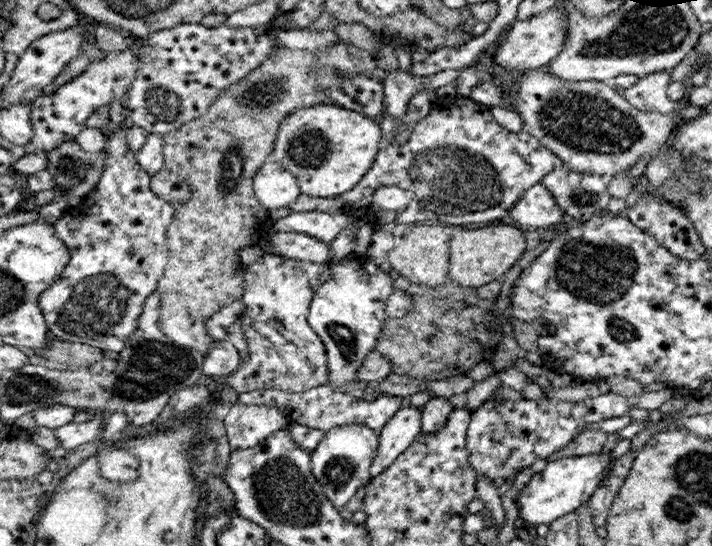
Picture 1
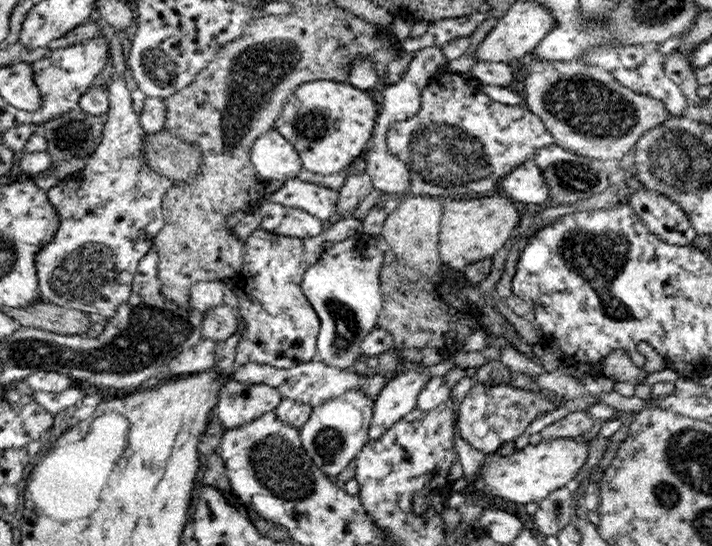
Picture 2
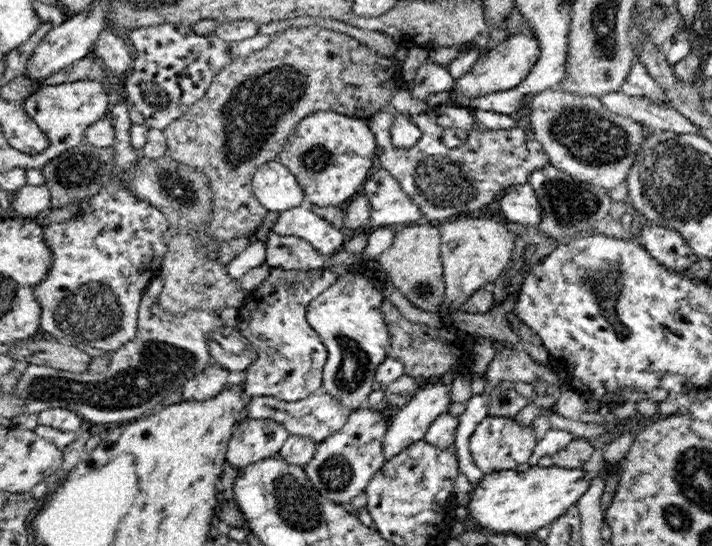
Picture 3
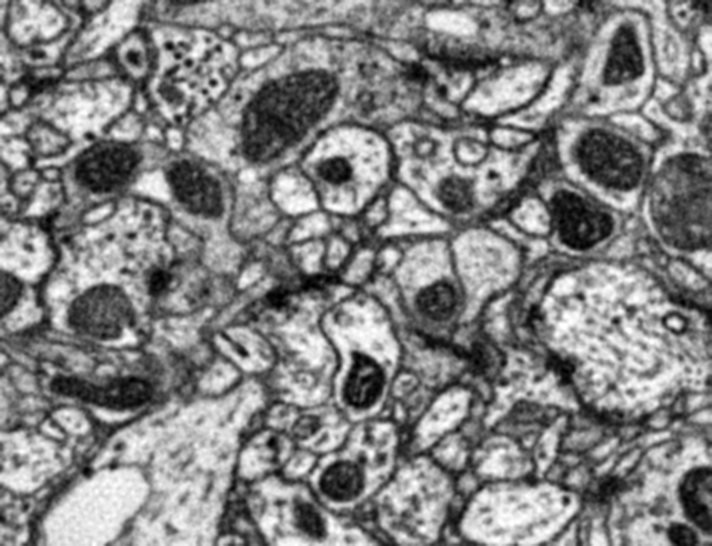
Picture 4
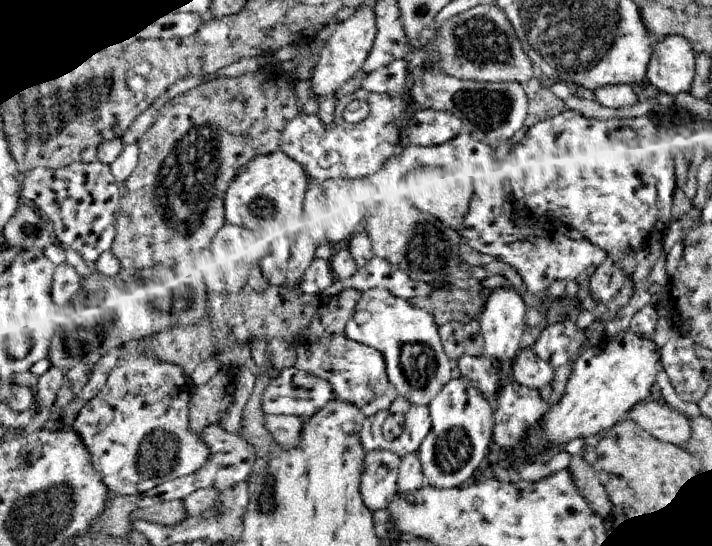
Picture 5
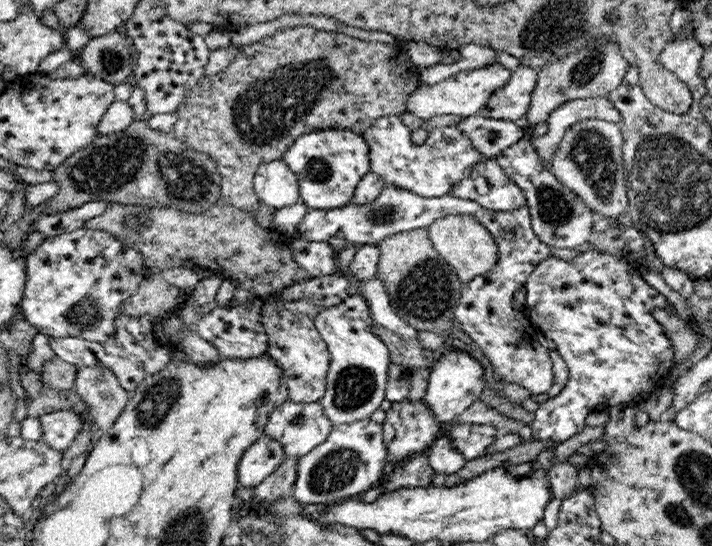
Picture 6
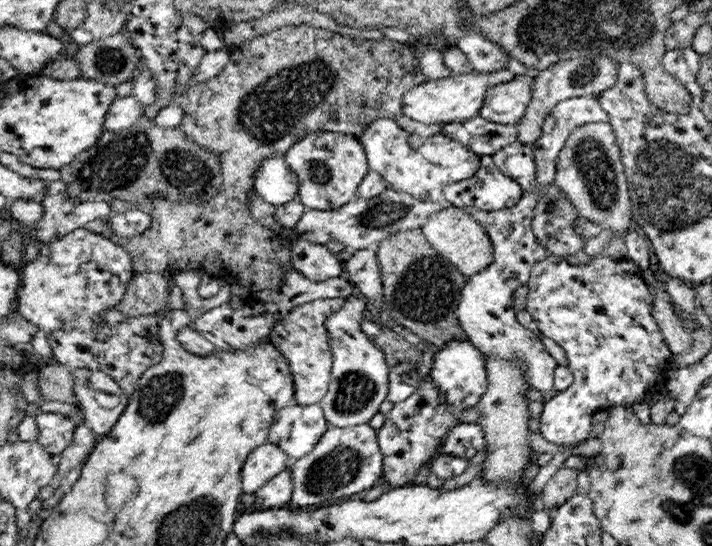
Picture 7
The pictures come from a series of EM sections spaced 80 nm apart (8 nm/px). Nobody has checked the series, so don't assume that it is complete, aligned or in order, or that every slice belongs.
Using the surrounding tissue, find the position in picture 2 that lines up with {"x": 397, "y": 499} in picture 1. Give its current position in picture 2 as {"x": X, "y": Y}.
{"x": 387, "y": 472}

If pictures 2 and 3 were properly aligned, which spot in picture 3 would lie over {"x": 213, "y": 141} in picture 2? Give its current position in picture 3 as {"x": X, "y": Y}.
{"x": 214, "y": 173}

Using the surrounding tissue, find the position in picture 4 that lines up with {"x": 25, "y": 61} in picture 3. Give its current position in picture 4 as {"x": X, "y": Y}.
{"x": 46, "y": 58}

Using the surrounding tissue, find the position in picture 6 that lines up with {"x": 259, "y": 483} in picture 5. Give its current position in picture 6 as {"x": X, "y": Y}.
{"x": 155, "y": 394}

